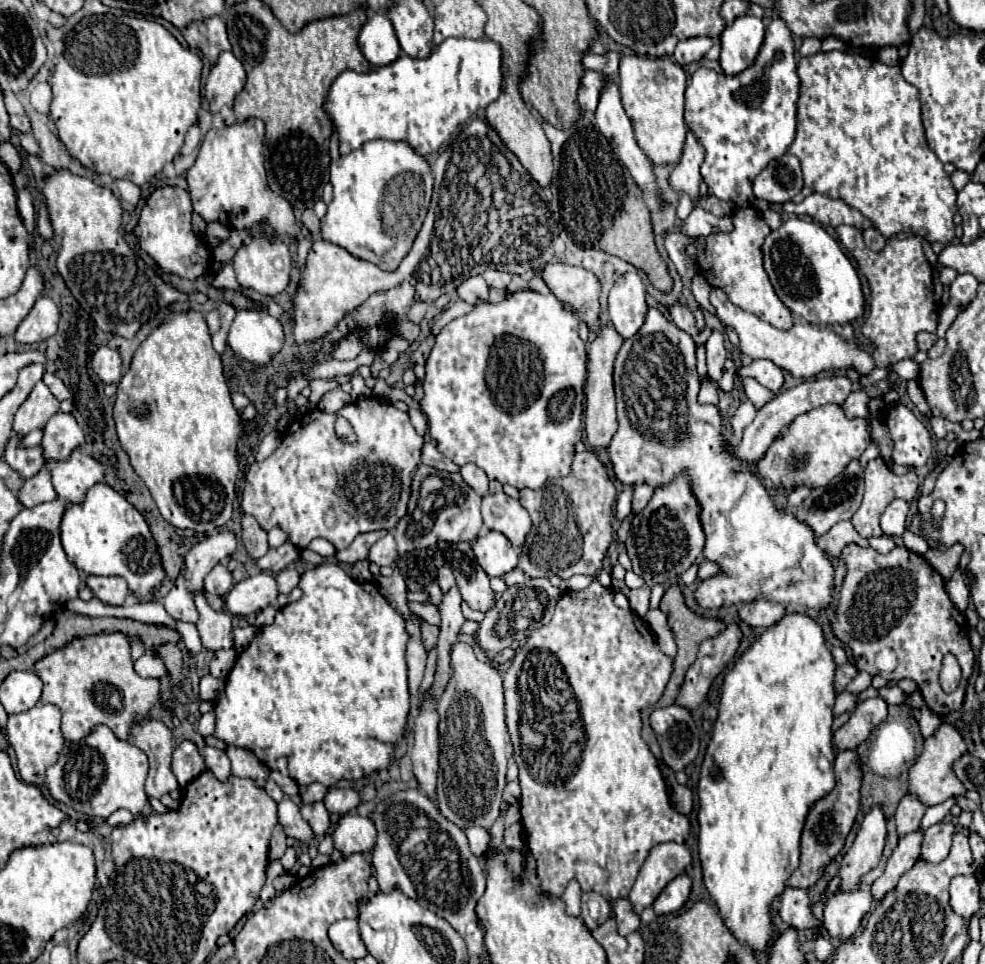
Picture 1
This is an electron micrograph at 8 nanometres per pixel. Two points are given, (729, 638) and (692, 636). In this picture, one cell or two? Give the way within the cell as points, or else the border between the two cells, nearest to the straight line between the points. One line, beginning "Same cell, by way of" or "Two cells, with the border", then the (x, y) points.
Two cells, with the border (676, 703), (686, 673), (690, 665), (697, 659), (700, 645), (706, 639), (712, 639), (712, 637), (719, 635), (726, 626)

